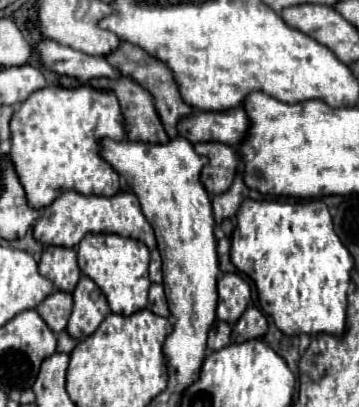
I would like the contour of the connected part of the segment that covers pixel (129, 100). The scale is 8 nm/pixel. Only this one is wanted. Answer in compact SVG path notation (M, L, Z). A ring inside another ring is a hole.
M61 76L59 78L59 86L63 88L77 88L77 86L93 86L97 90L113 90L121 102L121 114L123 114L123 120L125 120L125 132L127 132L127 140L141 140L141 142L167 142L169 136L165 134L163 126L161 126L161 120L155 112L155 106L153 106L153 98L151 94L141 88L137 82L131 82L131 78L91 78L87 82L79 82L71 76Z

